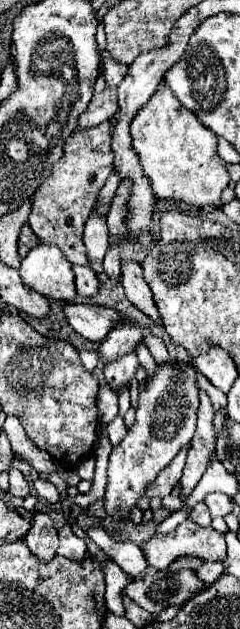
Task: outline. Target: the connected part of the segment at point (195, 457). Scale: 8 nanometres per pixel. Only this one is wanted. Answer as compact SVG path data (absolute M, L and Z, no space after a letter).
M200 392L200 408L198 408L198 428L192 436L188 458L184 466L184 474L180 478L182 496L188 498L202 474L206 472L210 458L216 448L216 432L214 432L214 408L206 392Z

